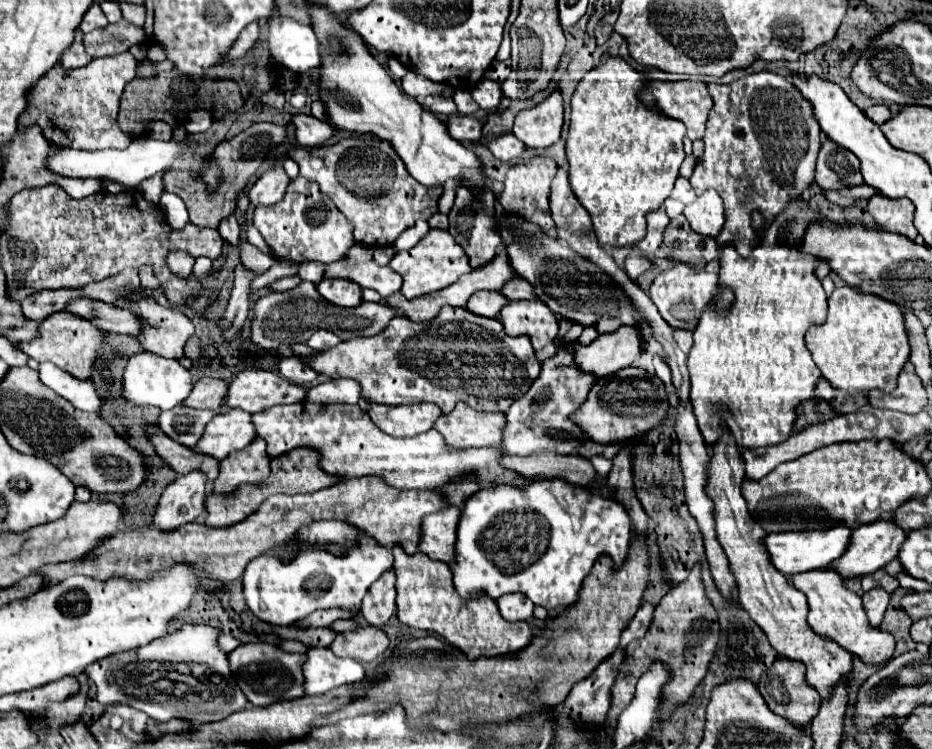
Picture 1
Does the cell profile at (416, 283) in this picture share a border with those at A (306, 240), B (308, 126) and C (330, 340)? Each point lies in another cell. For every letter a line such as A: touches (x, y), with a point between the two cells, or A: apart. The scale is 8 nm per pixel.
A: apart
B: apart
C: apart

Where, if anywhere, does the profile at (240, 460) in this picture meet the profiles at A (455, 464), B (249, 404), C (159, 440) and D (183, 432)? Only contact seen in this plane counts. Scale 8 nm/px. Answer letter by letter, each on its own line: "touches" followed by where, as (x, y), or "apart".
A: touches (266, 445)
B: apart
C: touches (217, 475)
D: apart

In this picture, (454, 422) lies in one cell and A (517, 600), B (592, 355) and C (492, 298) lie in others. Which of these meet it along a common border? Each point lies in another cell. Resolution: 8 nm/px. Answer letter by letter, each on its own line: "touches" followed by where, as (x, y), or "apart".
A: apart
B: apart
C: apart

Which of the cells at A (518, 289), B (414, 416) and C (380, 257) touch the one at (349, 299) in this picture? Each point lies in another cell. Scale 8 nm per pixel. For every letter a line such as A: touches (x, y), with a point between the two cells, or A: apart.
A: apart
B: apart
C: apart

